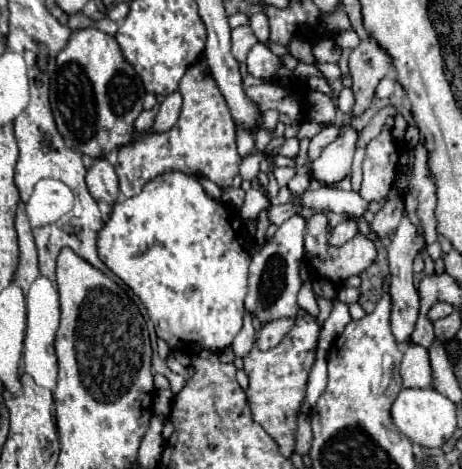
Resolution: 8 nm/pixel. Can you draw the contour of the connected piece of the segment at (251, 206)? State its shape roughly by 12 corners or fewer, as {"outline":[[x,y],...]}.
{"outline":[[251,188],[239,214],[245,220],[255,220],[269,200],[263,192]]}

